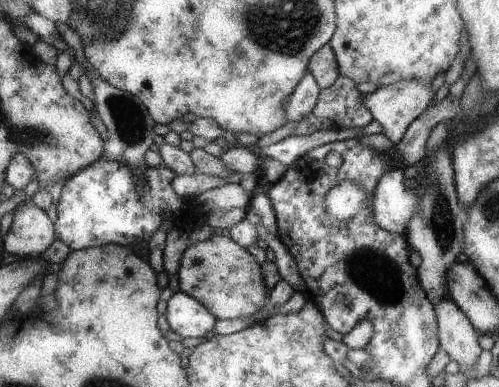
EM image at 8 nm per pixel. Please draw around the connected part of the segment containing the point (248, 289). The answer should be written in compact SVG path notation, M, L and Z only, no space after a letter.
M210 236L208 240L196 242L192 247L184 250L180 267L177 271L179 290L191 294L196 301L203 302L216 319L242 319L258 313L268 301L271 287L267 285L263 276L262 265L252 256L246 248L238 242L232 241L231 237Z

